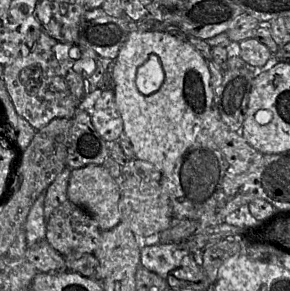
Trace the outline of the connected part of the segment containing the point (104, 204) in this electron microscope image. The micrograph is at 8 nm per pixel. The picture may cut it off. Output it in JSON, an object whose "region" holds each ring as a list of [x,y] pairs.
{"region":[[[103,165],[73,169],[67,197],[94,218],[100,231],[111,230],[122,221],[119,210],[120,184]]]}

